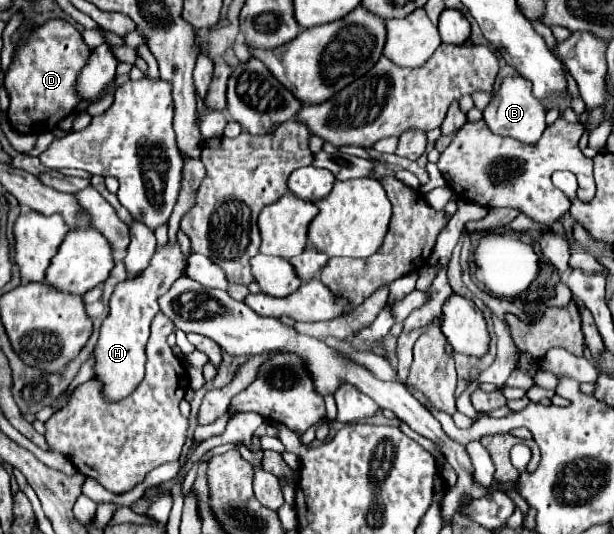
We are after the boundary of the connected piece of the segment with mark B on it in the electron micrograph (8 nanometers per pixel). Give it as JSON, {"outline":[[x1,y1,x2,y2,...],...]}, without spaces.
{"outline":[[507,76,501,80,501,86,497,88,489,106,485,108,483,120,487,122,487,126,493,134,511,136,511,138,517,138,519,142,527,142,527,144,537,142,547,126,545,106,539,104,539,100,535,100,531,96,531,84,527,84,527,80,515,78,515,76]]}

